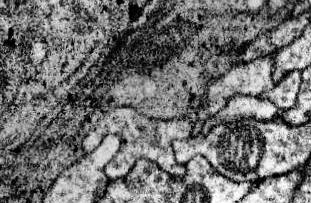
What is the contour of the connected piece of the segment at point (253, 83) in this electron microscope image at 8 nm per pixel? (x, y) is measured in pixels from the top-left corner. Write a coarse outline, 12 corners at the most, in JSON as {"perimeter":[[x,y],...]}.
{"perimeter":[[270,56],[232,66],[208,90],[210,116],[272,90]]}

